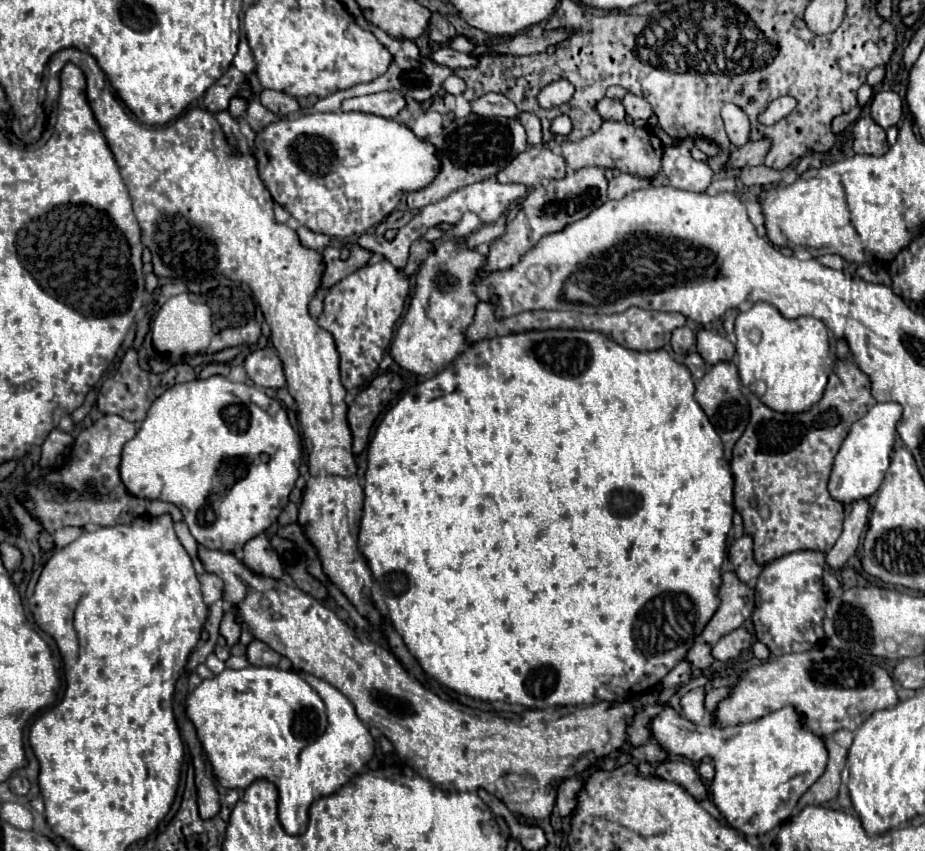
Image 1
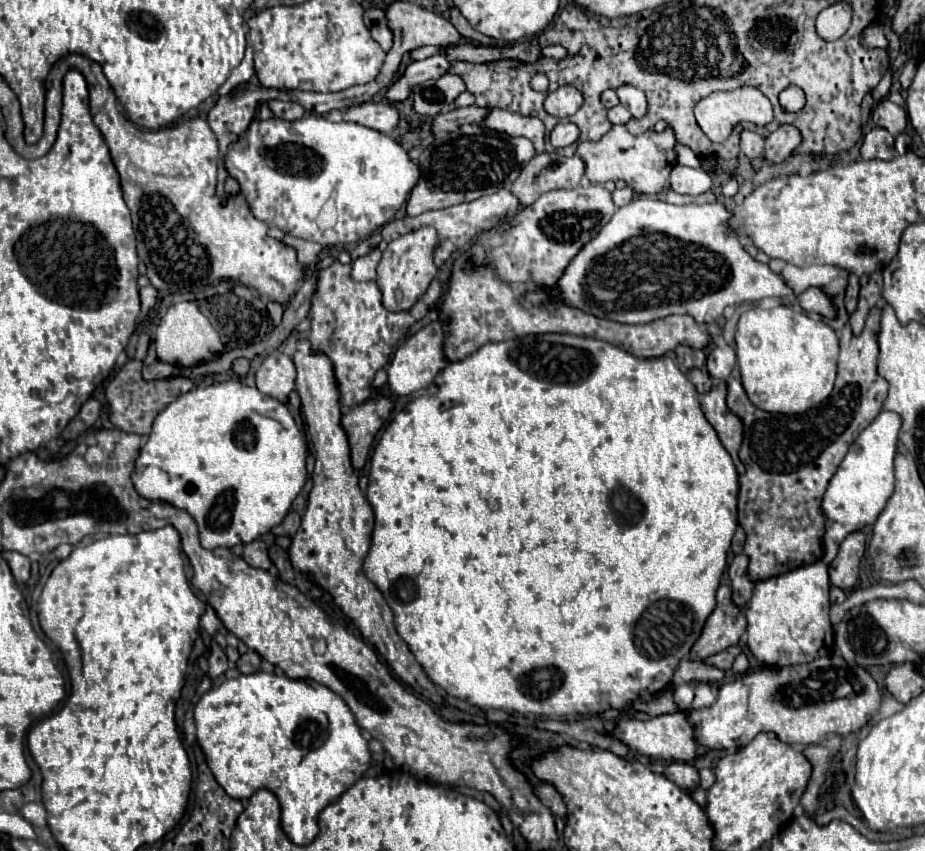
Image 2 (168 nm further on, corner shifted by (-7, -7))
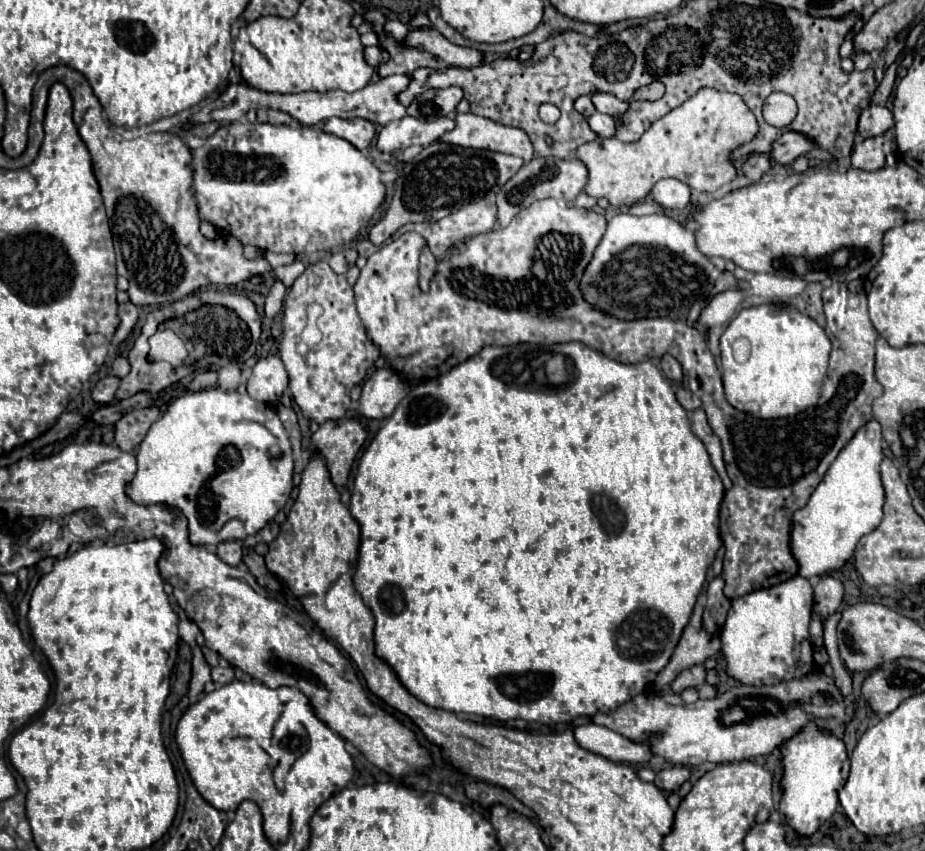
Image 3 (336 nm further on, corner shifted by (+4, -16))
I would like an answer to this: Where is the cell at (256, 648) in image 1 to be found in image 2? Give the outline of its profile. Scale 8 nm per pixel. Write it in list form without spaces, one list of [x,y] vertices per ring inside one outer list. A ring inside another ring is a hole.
[[[247,651],[247,653],[241,655],[241,659],[237,661],[237,669],[239,669],[241,673],[245,673],[245,675],[259,671],[259,665],[261,665],[261,655],[255,653],[255,651]]]

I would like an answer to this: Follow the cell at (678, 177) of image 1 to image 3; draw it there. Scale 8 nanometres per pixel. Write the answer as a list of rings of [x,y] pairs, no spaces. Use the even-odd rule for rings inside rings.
[[[662,178],[652,188],[654,200],[668,210],[680,210],[690,204],[690,186],[676,178]]]

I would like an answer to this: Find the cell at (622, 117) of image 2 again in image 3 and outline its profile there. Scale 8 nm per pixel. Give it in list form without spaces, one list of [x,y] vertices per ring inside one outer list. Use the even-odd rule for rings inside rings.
[[[594,112],[590,118],[588,118],[588,124],[592,128],[592,132],[596,132],[598,136],[602,138],[610,138],[616,134],[616,122],[612,116],[608,114],[602,114],[602,112]]]

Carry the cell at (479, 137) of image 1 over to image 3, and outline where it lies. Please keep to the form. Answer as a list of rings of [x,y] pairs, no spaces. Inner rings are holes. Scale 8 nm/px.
[[[434,142],[426,146],[412,162],[404,166],[394,188],[394,196],[388,204],[384,218],[380,218],[368,232],[368,240],[374,246],[382,246],[400,226],[412,222],[436,222],[460,206],[474,202],[482,196],[496,196],[496,192],[520,170],[524,164],[518,156],[508,156],[490,150],[472,150]]]

